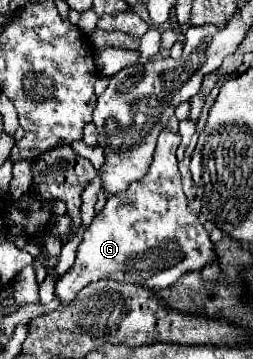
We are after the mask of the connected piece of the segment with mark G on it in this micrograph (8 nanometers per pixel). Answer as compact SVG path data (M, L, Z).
M164 128L158 136L154 160L148 168L148 174L136 180L134 184L130 184L128 190L112 194L106 206L94 216L90 226L84 230L82 242L78 244L74 266L56 280L54 292L62 304L68 304L84 286L102 278L112 278L116 282L126 282L126 284L138 284L148 290L160 290L172 286L184 272L202 270L204 266L214 262L214 250L212 250L214 246L208 238L206 228L202 226L196 214L188 212L188 202L182 190L176 158L178 144L180 144L180 134L174 134L168 128Z

